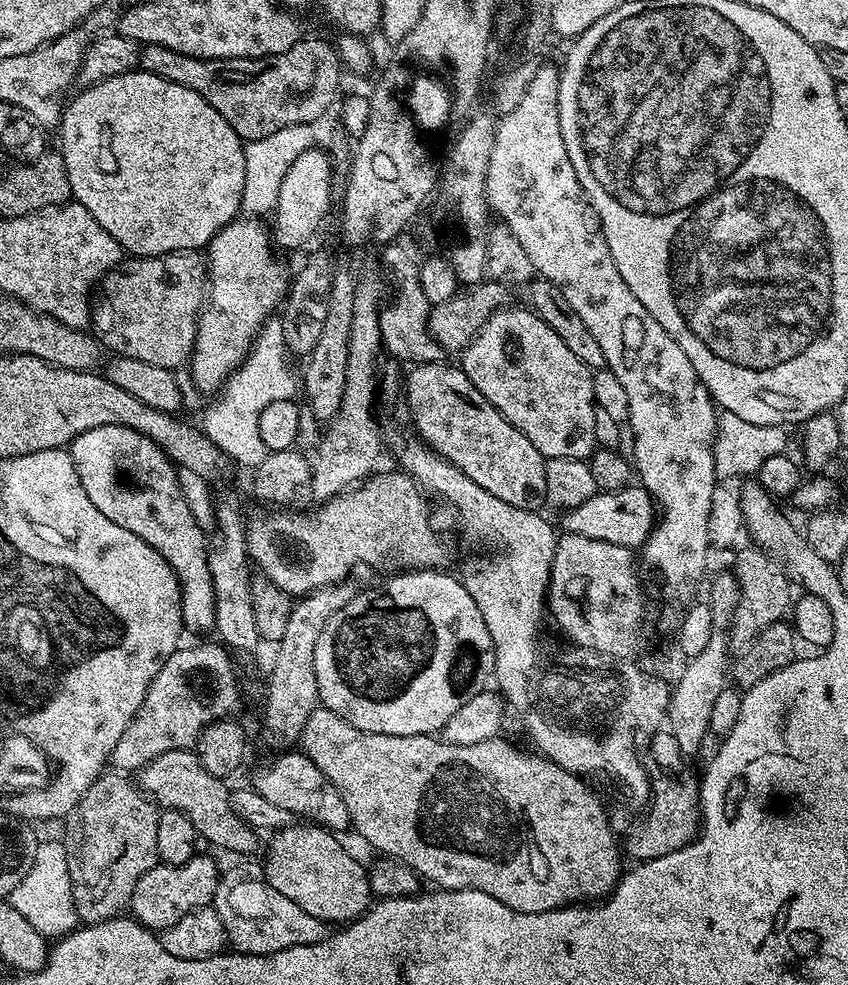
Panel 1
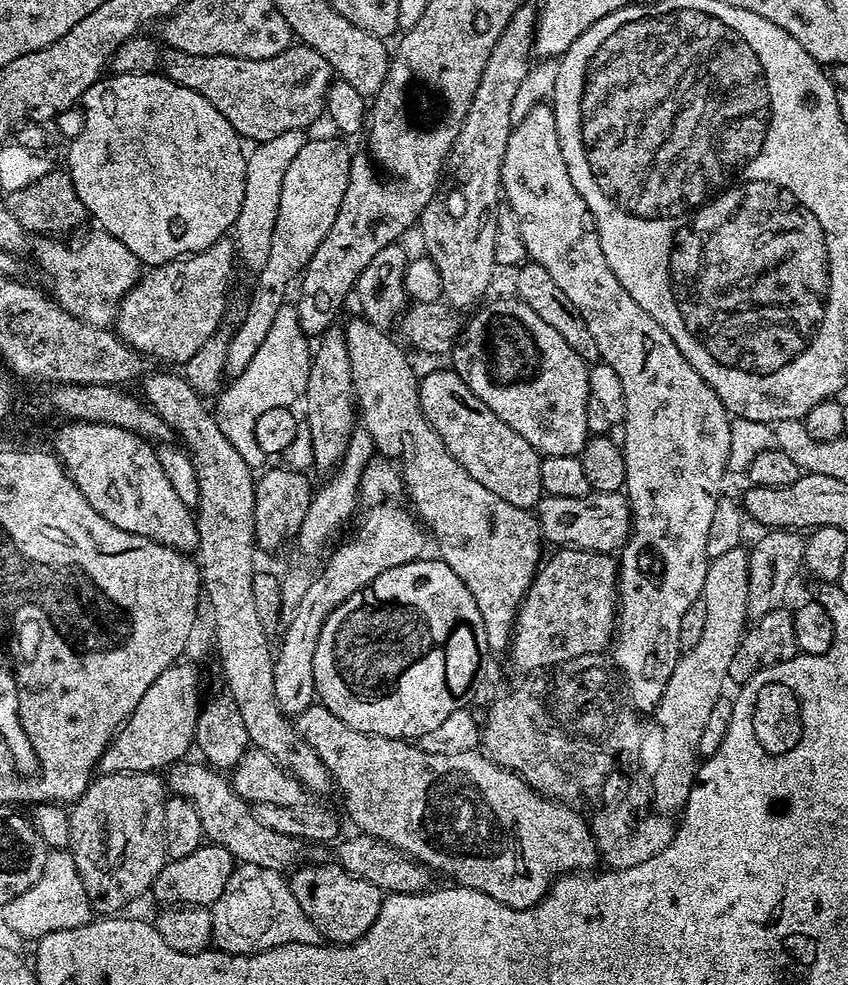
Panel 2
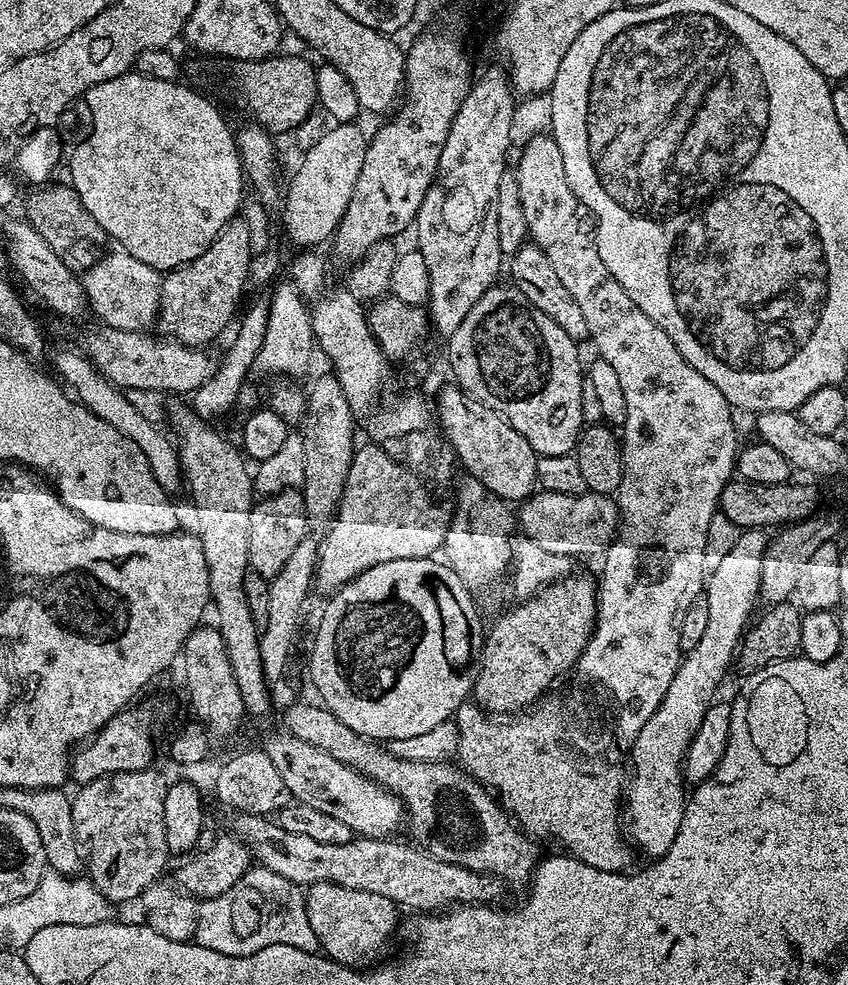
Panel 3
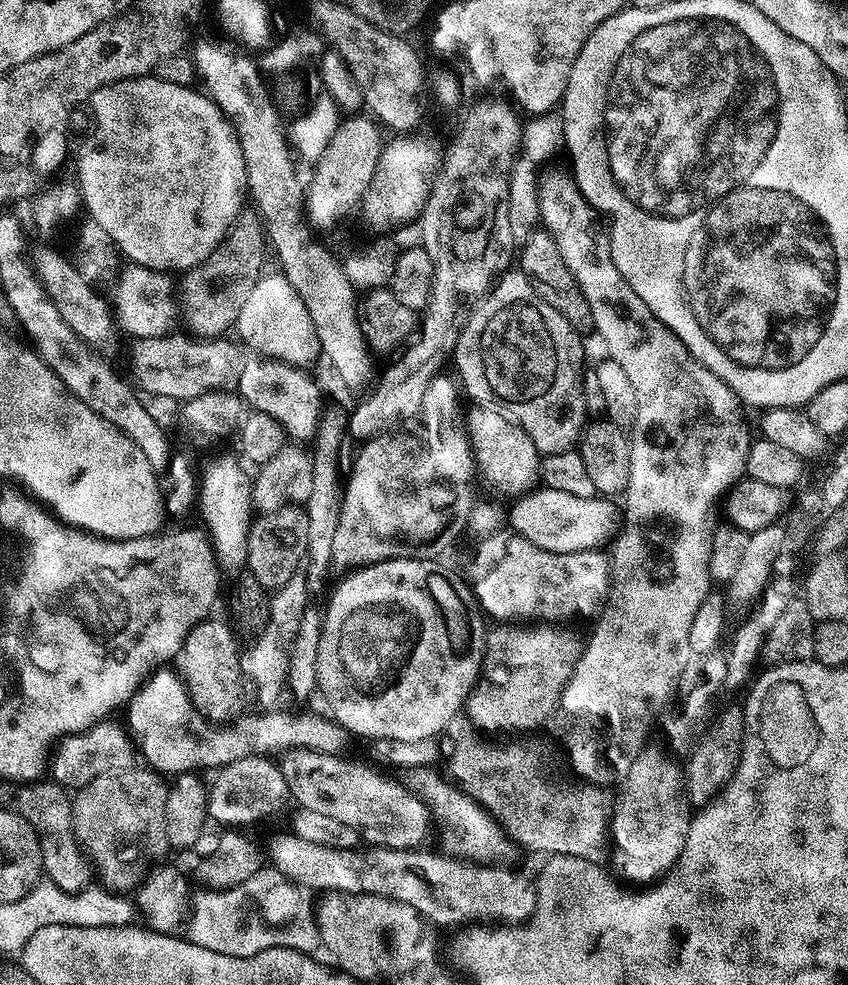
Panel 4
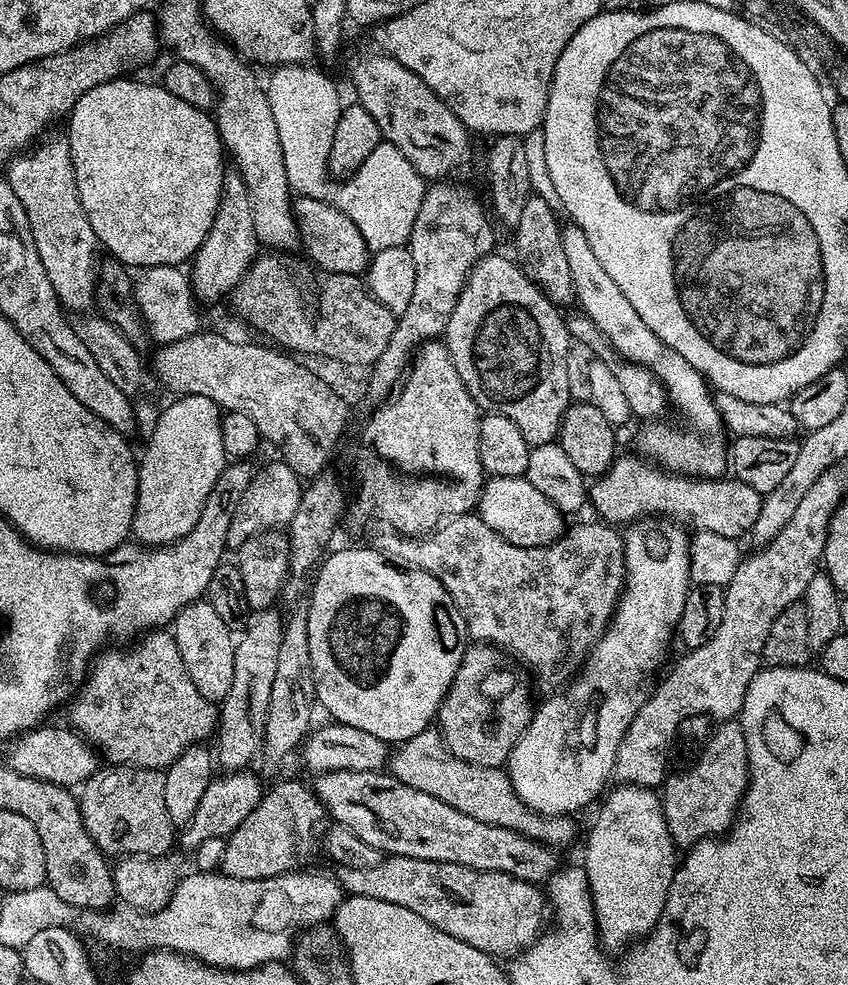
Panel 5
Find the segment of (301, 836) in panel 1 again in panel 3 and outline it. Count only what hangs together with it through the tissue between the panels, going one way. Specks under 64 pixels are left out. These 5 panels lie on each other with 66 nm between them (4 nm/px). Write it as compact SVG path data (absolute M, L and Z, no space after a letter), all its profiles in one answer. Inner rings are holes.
M318 882L307 885L306 907L310 918L310 927L318 938L323 955L330 960L337 960L339 964L349 966L364 966L367 960L372 960L384 948L392 927L396 924L398 906L390 898L382 898L382 894L370 894L366 890L350 890L346 886Z

